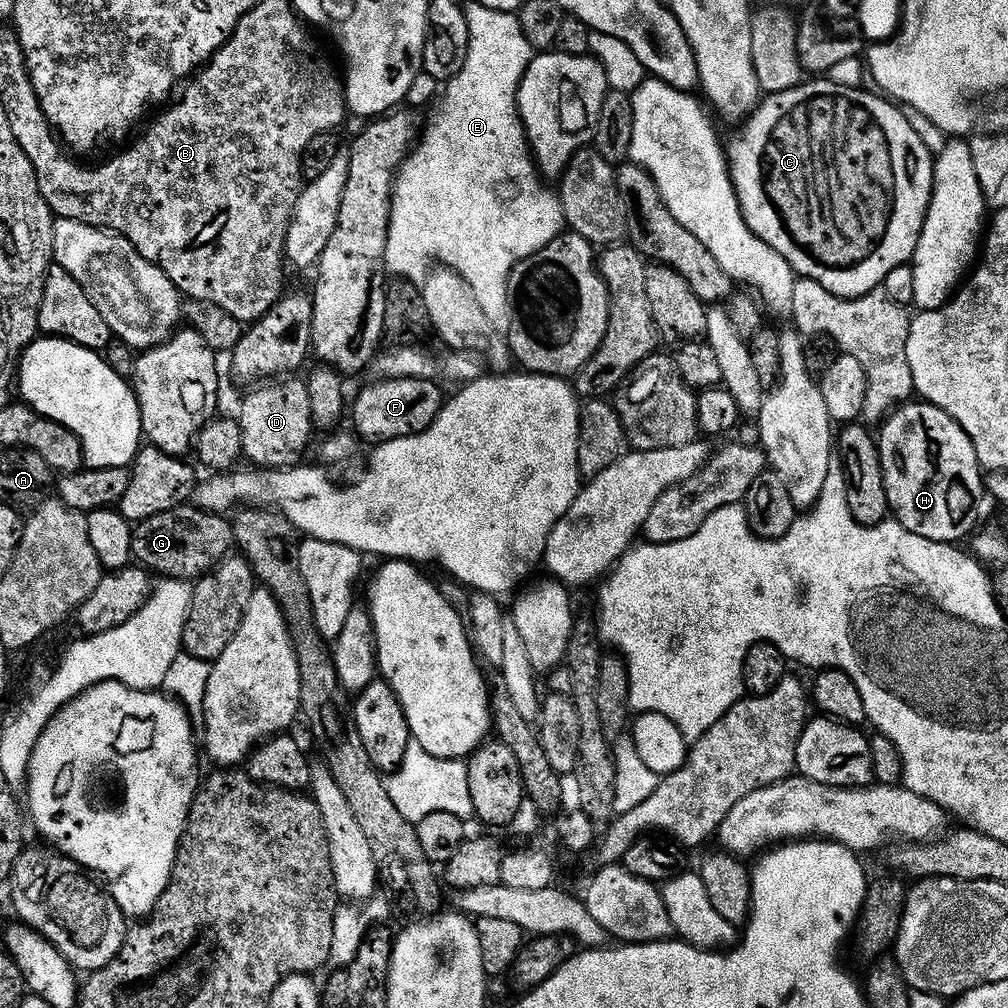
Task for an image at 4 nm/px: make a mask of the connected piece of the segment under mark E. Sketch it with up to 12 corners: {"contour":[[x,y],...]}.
{"contour":[[465,3],[466,62],[396,169],[385,265],[420,244],[510,322],[566,225],[516,105],[516,12]]}

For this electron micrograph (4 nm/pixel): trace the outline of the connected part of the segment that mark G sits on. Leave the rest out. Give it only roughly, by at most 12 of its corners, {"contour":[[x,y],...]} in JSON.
{"contour":[[185,502],[137,520],[133,557],[195,581],[233,547],[219,512]]}

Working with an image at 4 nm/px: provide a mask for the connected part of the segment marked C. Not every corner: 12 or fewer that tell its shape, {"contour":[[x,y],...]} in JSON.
{"contour":[[769,92],[726,144],[749,230],[835,296],[911,261],[932,162],[883,95]]}

